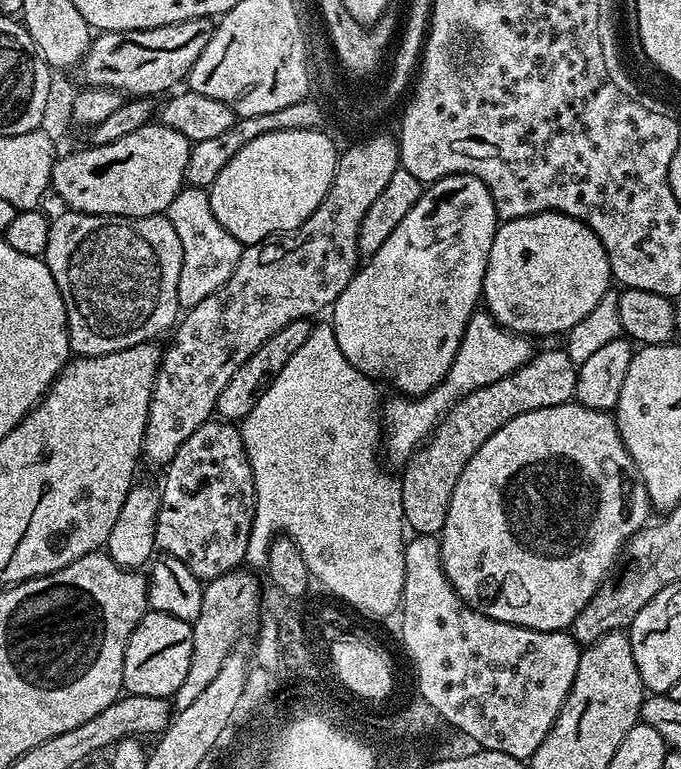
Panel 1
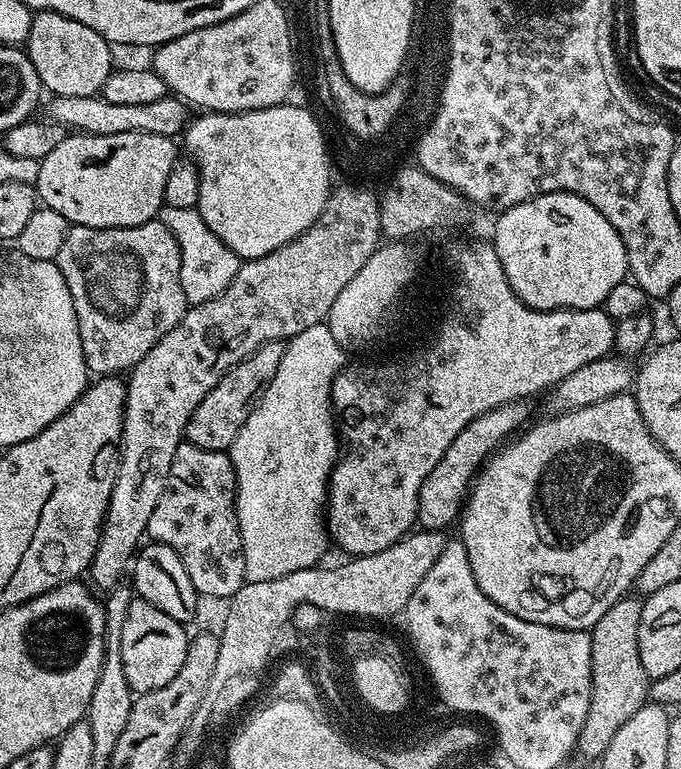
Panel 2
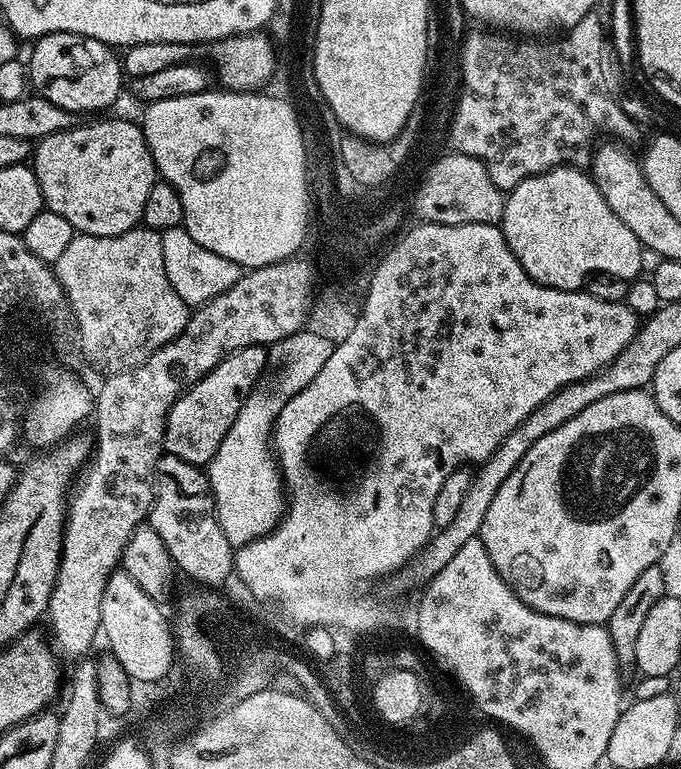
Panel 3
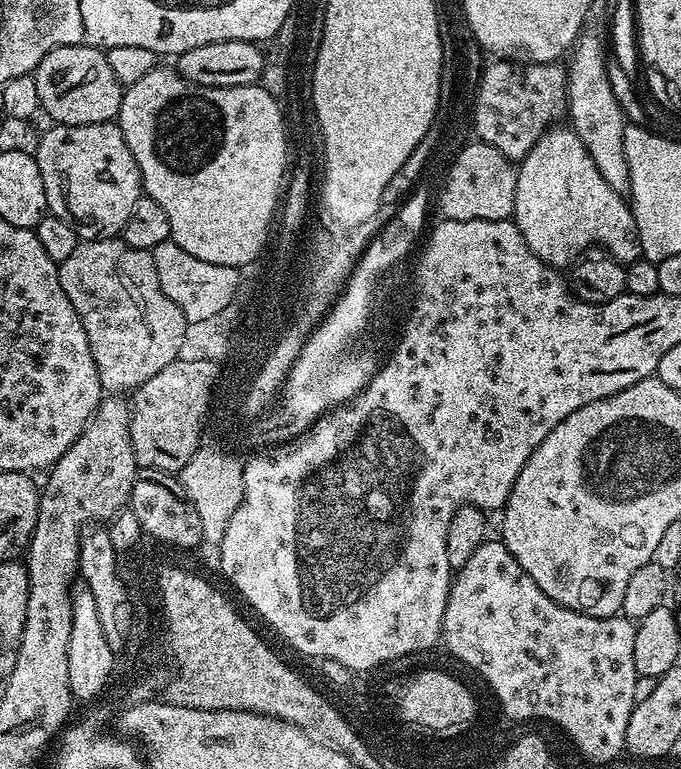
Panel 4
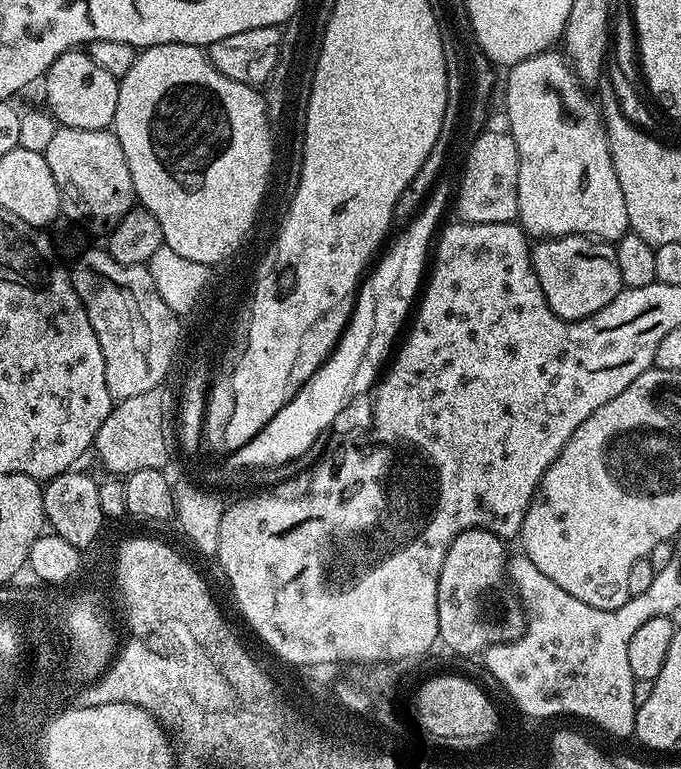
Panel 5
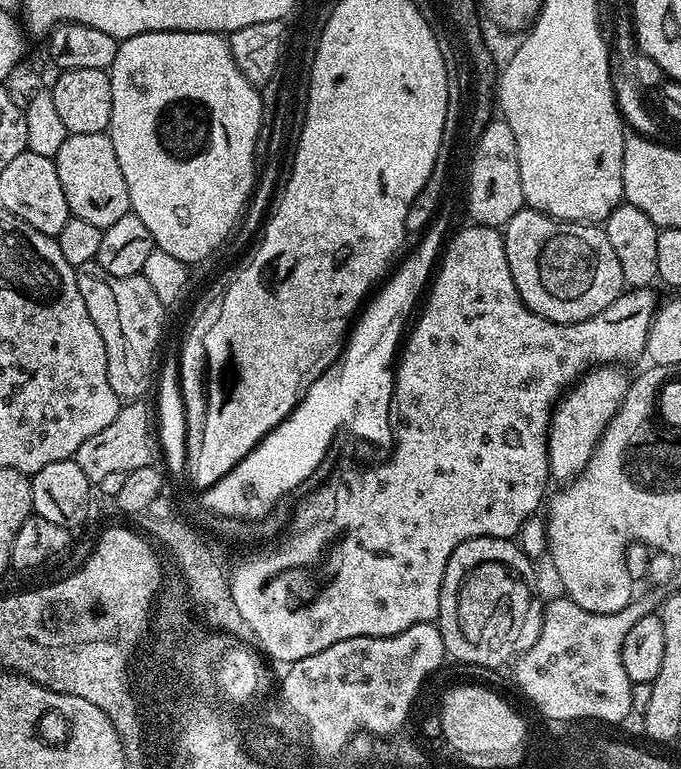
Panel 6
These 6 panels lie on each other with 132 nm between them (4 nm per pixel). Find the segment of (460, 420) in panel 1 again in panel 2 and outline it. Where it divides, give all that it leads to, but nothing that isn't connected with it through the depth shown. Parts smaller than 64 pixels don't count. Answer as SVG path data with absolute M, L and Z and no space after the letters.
M528 400L506 402L470 422L454 442L450 442L450 450L430 470L426 482L422 482L420 491L420 509L416 511L419 527L425 532L444 532L455 525L462 515L466 497L482 467L482 465L511 437L517 433L528 418Z

